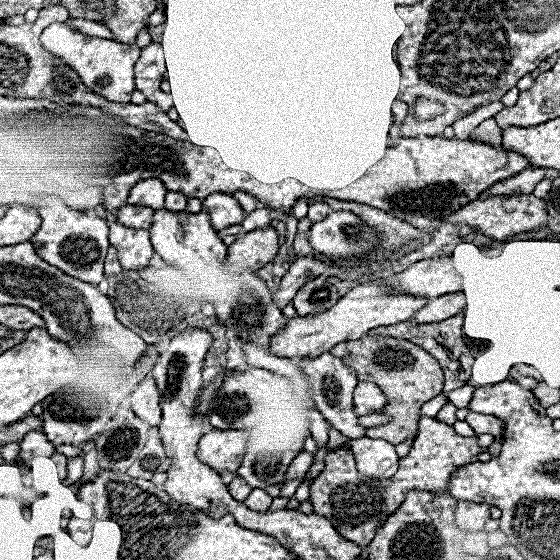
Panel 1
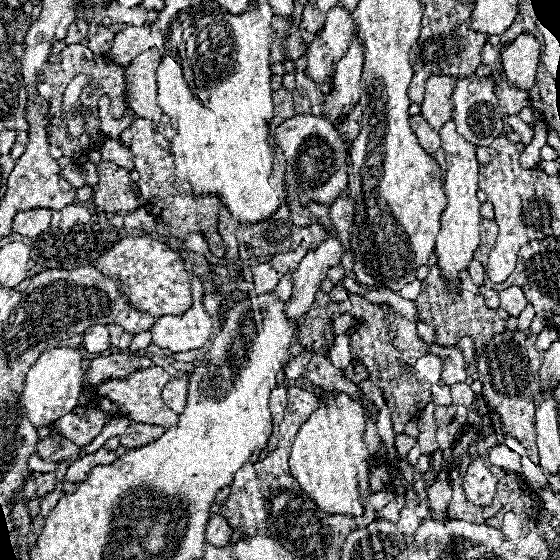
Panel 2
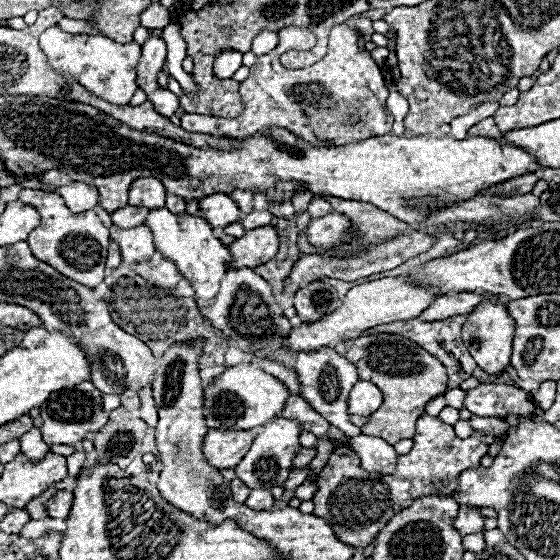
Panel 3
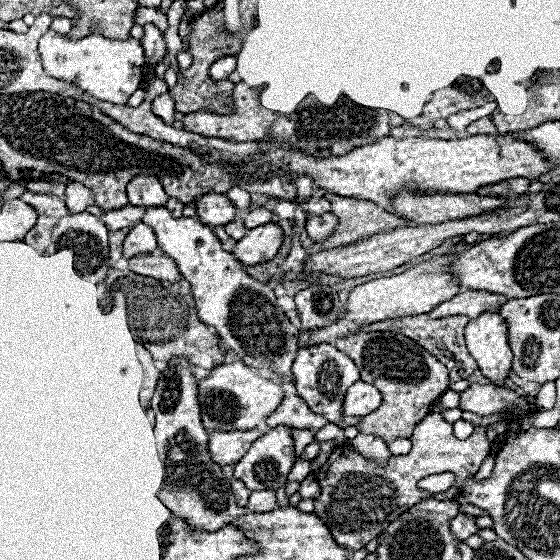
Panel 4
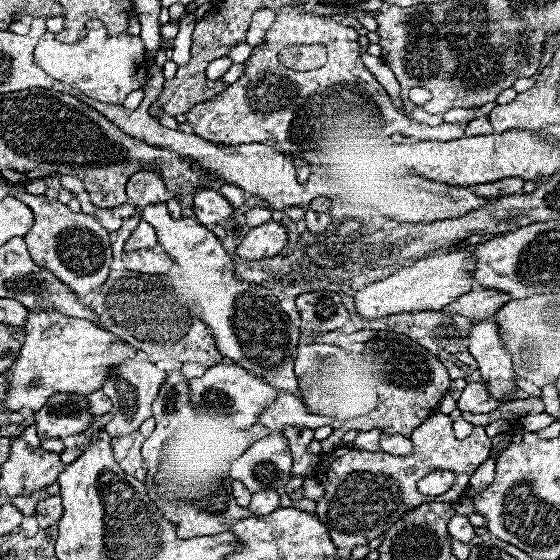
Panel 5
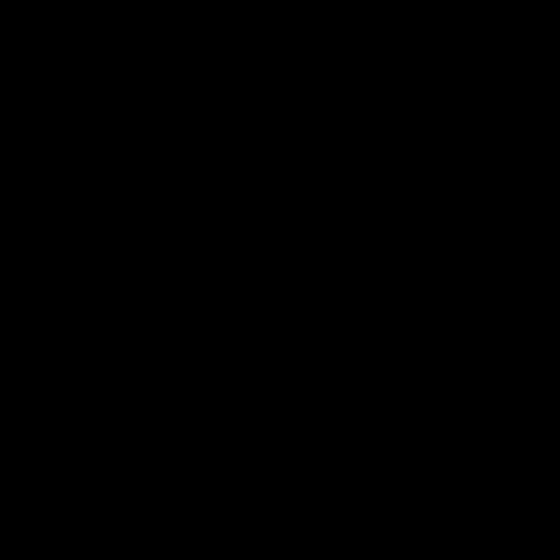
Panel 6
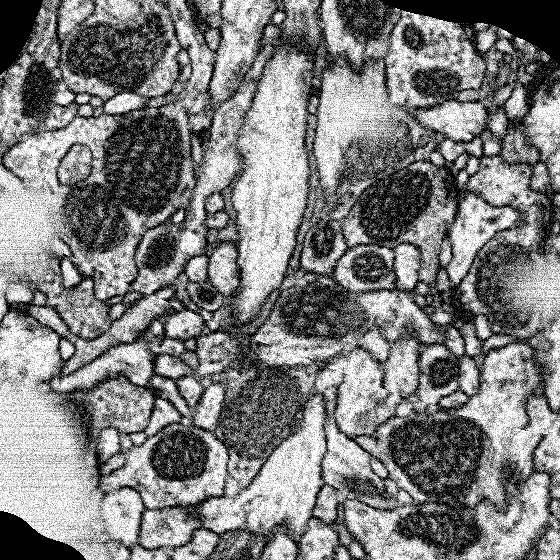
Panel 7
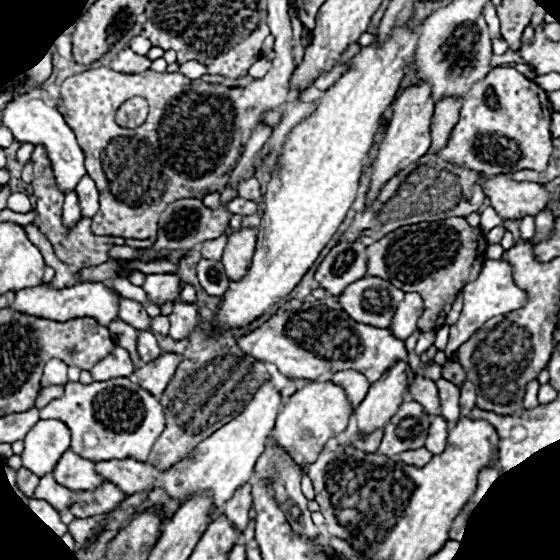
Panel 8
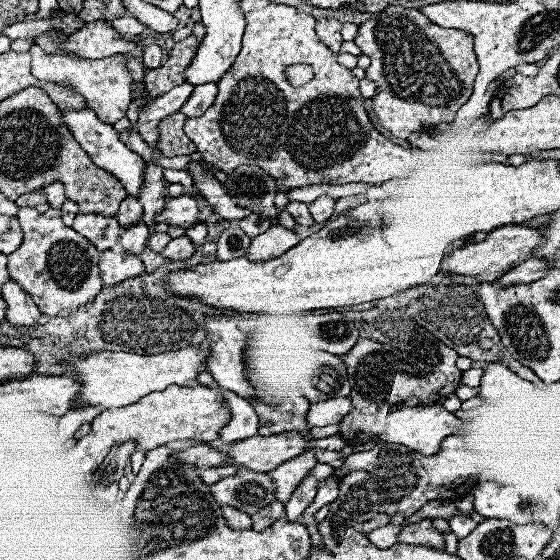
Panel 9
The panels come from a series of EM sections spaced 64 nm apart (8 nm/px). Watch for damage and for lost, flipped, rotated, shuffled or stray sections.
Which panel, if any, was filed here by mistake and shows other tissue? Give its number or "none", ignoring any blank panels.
2

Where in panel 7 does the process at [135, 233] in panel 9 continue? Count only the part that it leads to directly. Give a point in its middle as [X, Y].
[192, 388]

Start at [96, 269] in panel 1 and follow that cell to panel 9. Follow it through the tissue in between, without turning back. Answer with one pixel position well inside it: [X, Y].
[60, 271]

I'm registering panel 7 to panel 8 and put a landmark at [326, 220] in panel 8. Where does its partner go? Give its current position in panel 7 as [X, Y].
[294, 205]

